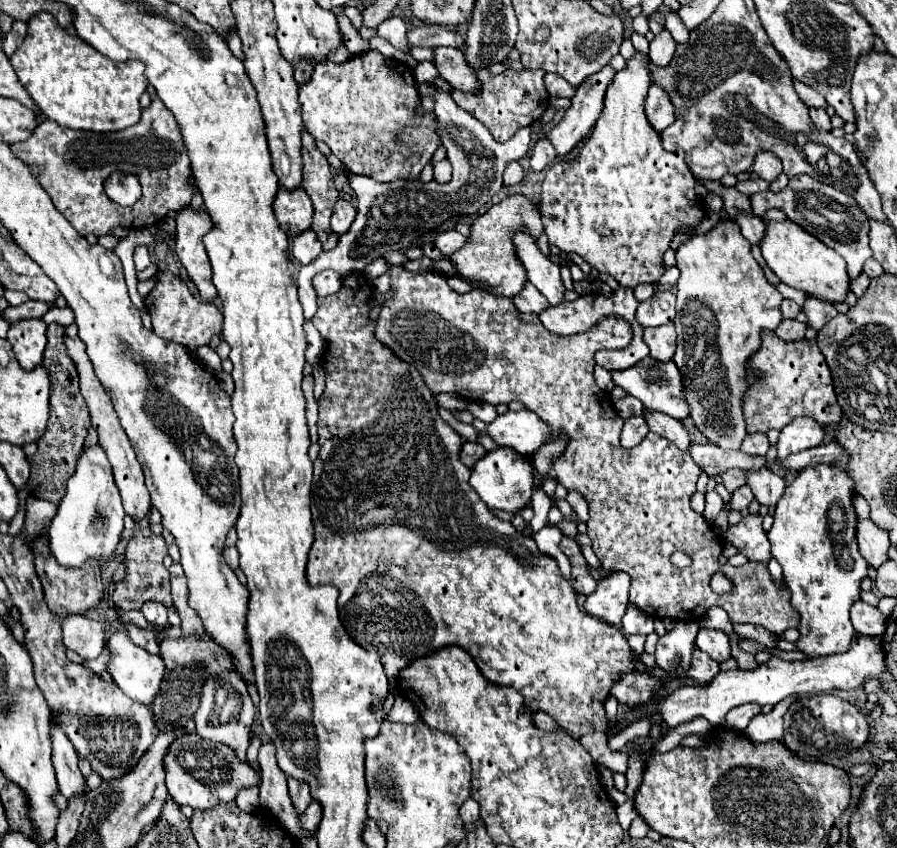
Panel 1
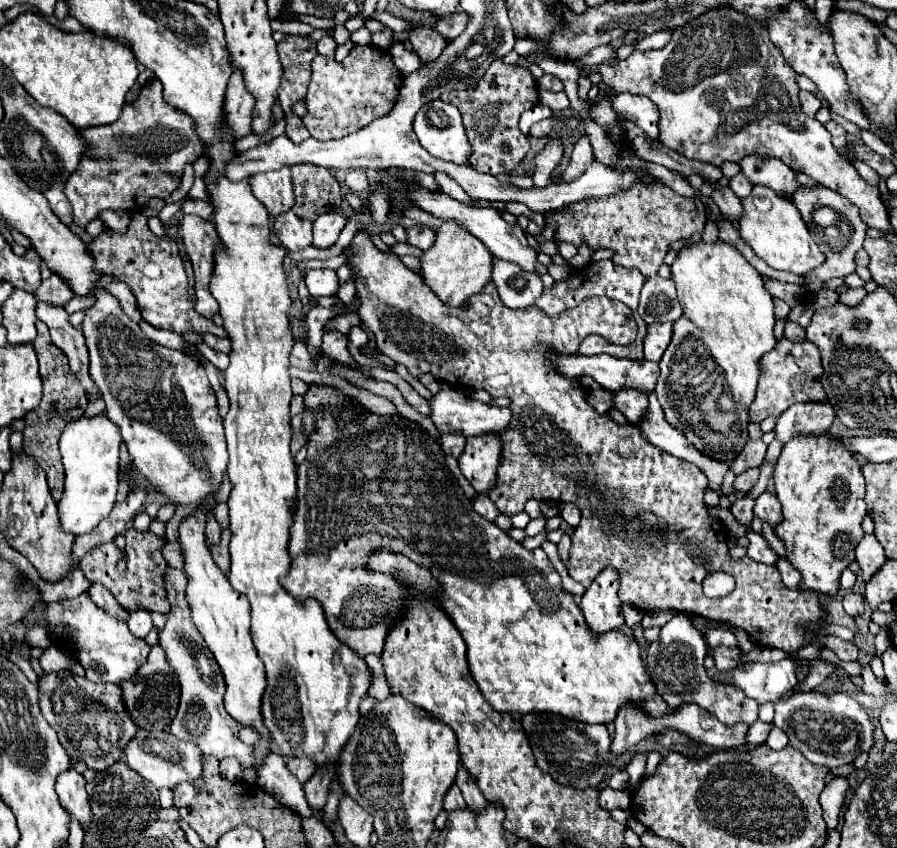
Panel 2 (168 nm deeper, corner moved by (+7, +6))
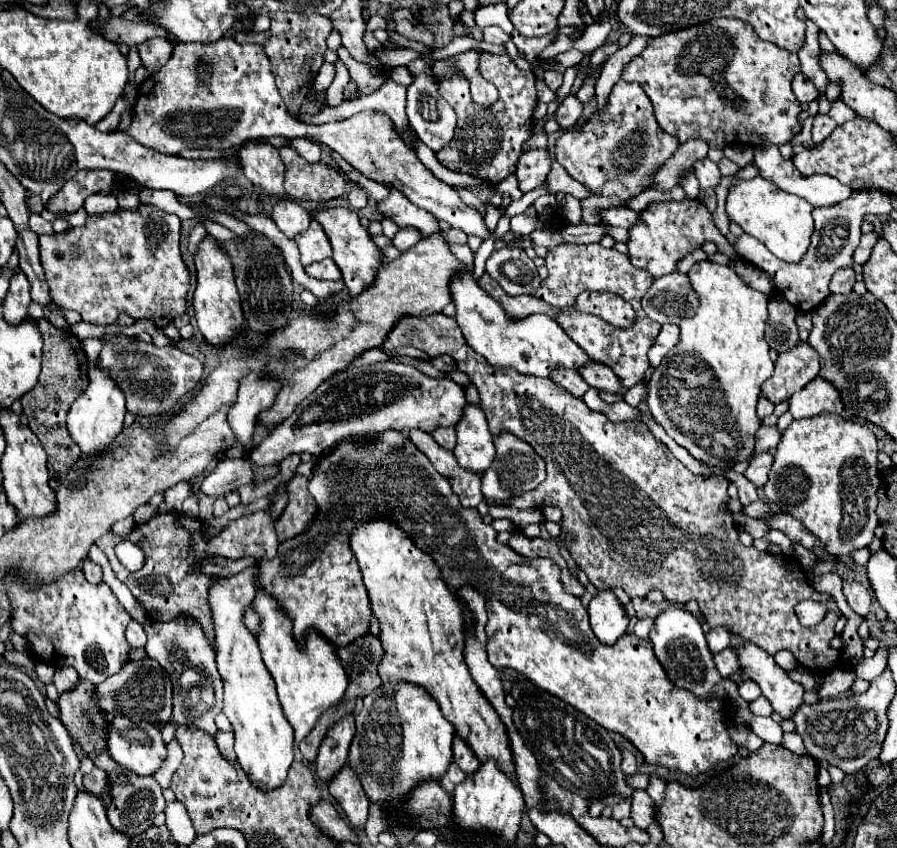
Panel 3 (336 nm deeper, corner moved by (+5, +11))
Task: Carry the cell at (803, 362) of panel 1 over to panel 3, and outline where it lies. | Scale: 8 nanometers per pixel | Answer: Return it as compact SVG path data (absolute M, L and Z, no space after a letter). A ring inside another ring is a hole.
M801 342L801 346L795 350L779 354L775 374L761 386L761 394L773 404L779 404L807 386L817 376L817 372L819 354L807 342Z

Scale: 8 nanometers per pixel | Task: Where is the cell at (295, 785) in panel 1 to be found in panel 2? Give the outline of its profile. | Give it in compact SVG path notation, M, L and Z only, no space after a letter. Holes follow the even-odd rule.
M287 759L287 769L299 779L299 783L307 783L307 779L315 773L311 759Z

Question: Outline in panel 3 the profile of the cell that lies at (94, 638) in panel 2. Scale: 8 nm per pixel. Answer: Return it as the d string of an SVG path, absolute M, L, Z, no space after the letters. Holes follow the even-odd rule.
M9 568L3 576L7 596L11 600L11 628L13 632L19 632L27 640L27 652L45 664L51 664L53 668L59 666L73 666L81 680L89 680L91 684L101 684L107 676L121 670L121 666L127 662L127 656L131 652L127 640L125 640L125 628L131 620L131 616L125 612L125 608L117 602L111 588L101 584L89 584L81 572L81 568L73 568L61 578L39 584L37 588L31 588L29 582L19 574L19 568Z

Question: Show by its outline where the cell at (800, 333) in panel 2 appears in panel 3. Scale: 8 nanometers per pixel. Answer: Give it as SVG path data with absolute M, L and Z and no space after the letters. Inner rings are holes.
M799 312L797 316L797 326L799 326L799 338L807 342L809 332L811 332L811 314L809 312Z

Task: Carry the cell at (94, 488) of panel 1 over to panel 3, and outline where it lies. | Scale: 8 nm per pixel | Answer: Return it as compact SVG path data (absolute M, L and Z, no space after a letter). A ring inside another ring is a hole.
M97 362L89 364L89 386L73 402L73 406L71 406L69 414L67 414L69 434L79 444L81 454L89 458L95 452L103 452L105 446L111 444L115 440L115 436L121 432L125 412L127 412L127 408L125 408L125 394L117 386L115 378L101 364L97 364Z

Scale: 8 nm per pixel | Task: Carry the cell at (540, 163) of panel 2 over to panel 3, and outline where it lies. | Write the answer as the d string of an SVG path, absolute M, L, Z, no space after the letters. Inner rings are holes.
M533 148L521 154L517 160L517 184L523 194L539 188L545 182L545 176L549 172L549 154L543 148Z

